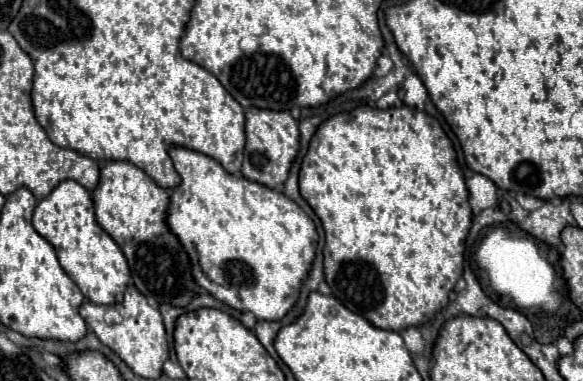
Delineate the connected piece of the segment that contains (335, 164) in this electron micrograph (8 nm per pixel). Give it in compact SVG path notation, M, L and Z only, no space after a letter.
M408 105L396 109L376 109L376 107L358 107L350 113L340 113L322 123L316 131L316 135L310 141L310 149L302 161L300 169L300 195L308 201L308 205L314 209L314 213L320 217L324 233L326 233L326 245L324 245L324 275L326 283L330 285L334 297L344 303L350 311L362 315L372 325L388 331L400 331L406 327L416 327L424 323L430 315L434 315L438 309L448 305L448 295L454 289L456 281L462 277L464 271L464 241L468 237L470 225L472 225L472 209L468 203L468 189L464 183L464 177L460 173L456 151L448 139L448 135L442 131L440 123L430 117L424 111L410 109Z

